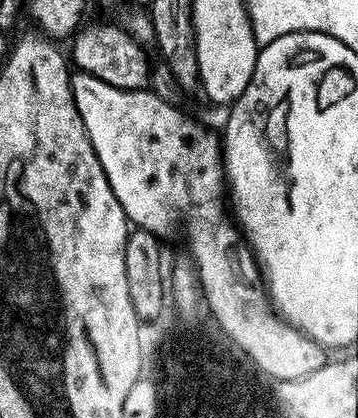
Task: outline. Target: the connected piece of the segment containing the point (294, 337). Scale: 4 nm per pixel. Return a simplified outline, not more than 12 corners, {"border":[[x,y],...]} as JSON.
{"border":[[84,71],[71,96],[128,224],[183,223],[213,316],[263,375],[326,350],[280,319],[225,206],[220,136]]}

